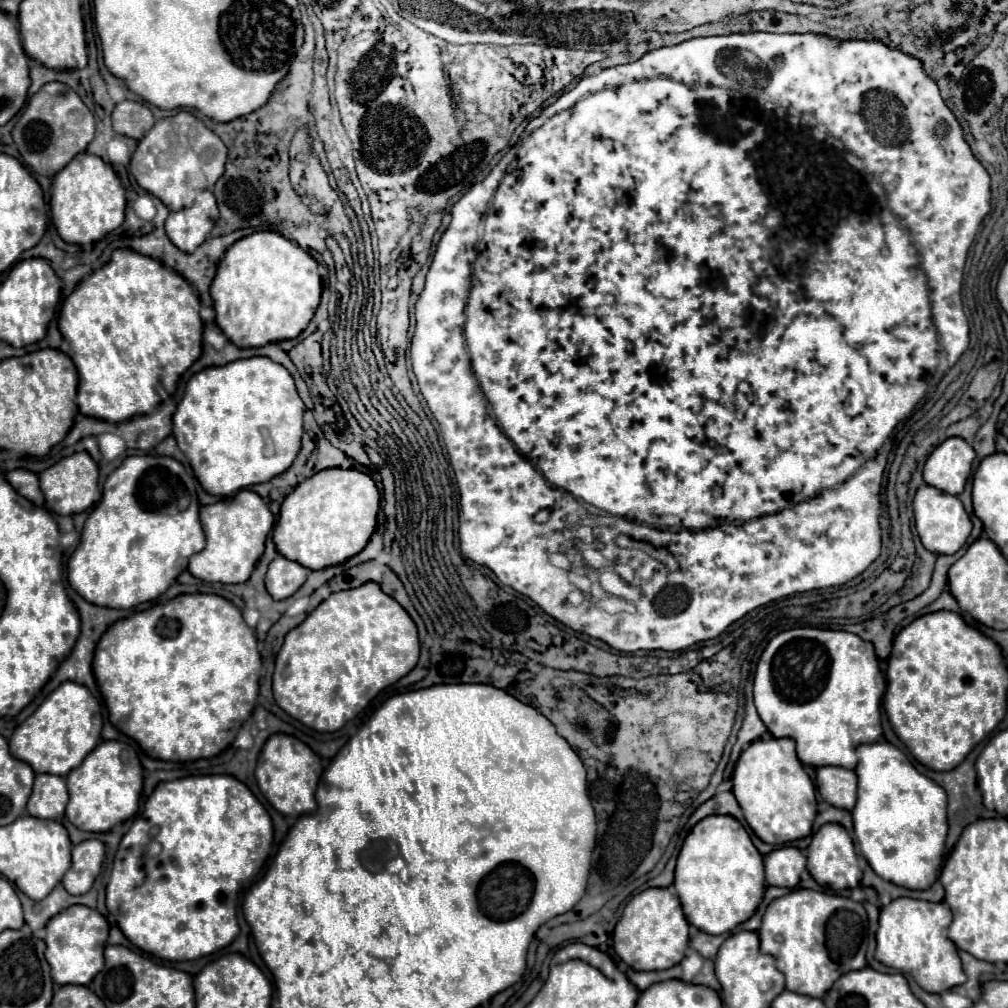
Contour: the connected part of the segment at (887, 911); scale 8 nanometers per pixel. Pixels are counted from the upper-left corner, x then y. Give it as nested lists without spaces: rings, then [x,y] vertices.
[[[899,897],[881,909],[875,957],[887,967],[909,973],[929,993],[943,993],[951,987],[963,985],[967,977],[963,973],[957,947],[947,937],[949,923],[951,909],[945,903]]]

